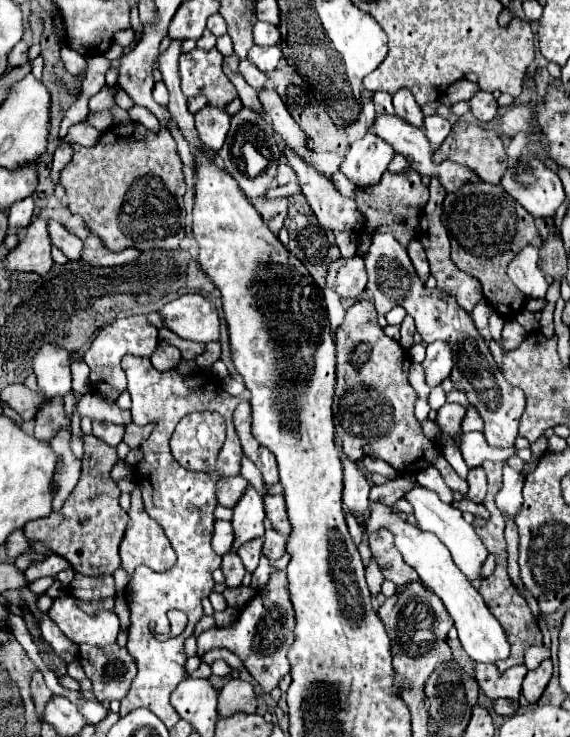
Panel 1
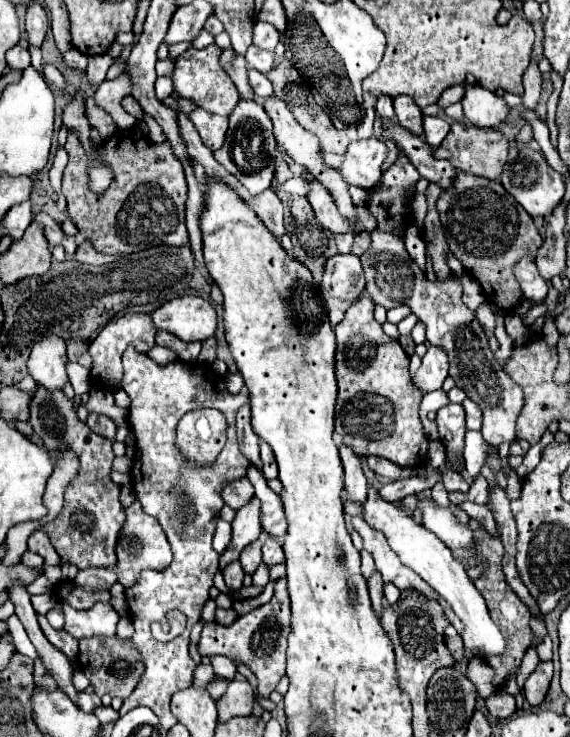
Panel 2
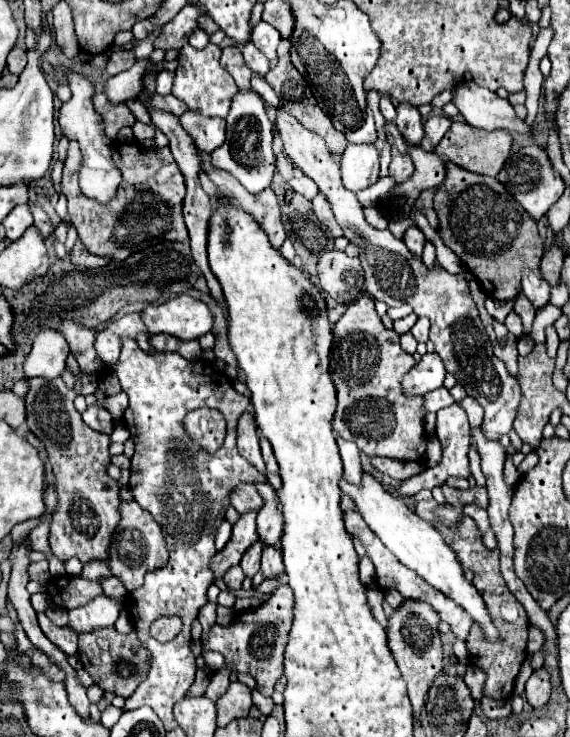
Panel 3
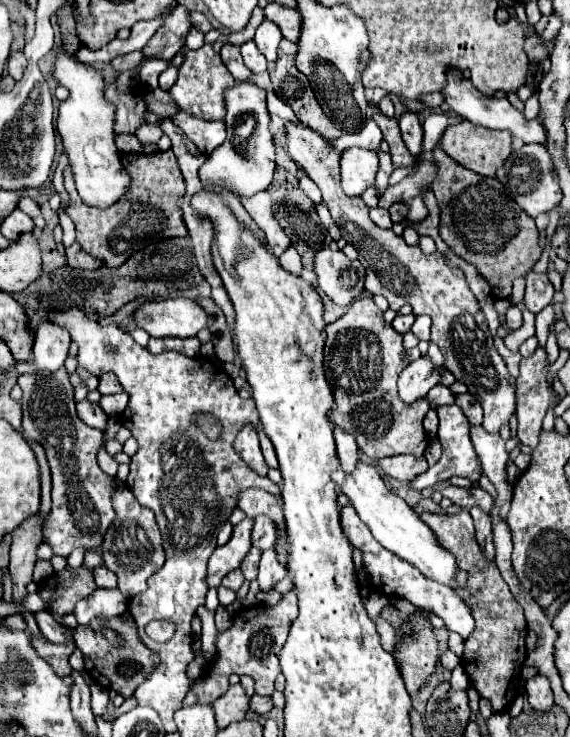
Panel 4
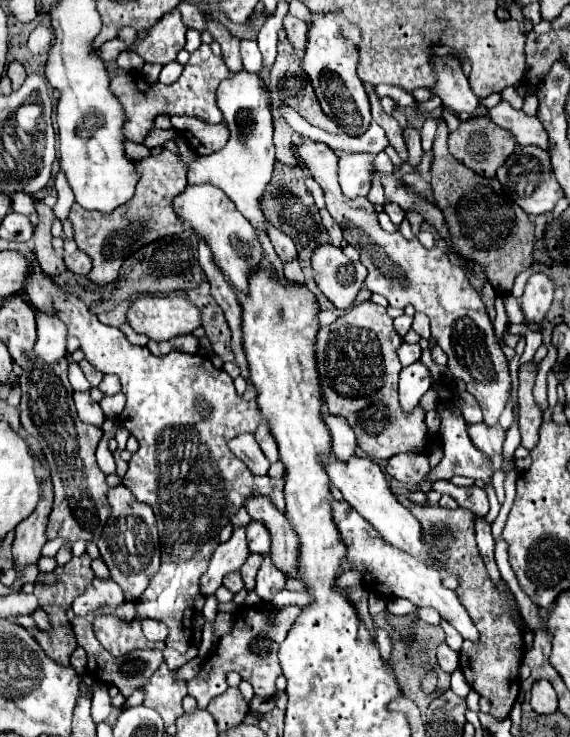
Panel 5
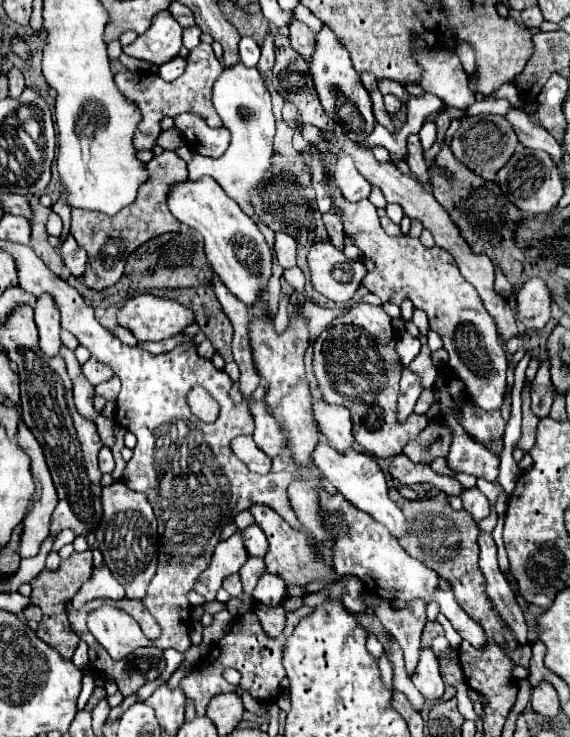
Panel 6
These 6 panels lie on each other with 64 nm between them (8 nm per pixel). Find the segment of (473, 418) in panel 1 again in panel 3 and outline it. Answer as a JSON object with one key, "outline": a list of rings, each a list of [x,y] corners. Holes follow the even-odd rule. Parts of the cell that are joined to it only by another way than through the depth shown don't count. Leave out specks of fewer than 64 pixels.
{"outline":[[[466,396],[462,402],[460,402],[460,406],[466,410],[466,414],[468,414],[468,420],[470,420],[470,428],[480,428],[480,424],[482,424],[482,408],[480,408],[480,404],[476,404],[476,400],[472,400],[470,396]]]}

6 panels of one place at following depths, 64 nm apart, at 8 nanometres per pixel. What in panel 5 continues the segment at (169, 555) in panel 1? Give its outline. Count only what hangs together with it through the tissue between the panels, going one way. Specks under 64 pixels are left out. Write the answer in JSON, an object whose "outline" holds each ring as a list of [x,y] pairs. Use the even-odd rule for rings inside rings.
{"outline":[[[124,486],[108,490],[108,502],[112,508],[112,516],[104,526],[104,532],[98,540],[98,550],[106,566],[110,568],[112,580],[124,590],[126,600],[136,600],[148,586],[148,580],[160,568],[160,538],[156,528],[154,512],[148,504],[136,500],[136,496]]]}

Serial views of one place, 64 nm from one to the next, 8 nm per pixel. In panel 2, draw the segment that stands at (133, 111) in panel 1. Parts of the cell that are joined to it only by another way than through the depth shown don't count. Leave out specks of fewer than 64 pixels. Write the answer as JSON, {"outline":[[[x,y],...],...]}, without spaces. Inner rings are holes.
{"outline":[[[144,113],[141,121],[149,128],[148,138],[151,142],[161,144],[167,139],[160,125],[151,116]]]}

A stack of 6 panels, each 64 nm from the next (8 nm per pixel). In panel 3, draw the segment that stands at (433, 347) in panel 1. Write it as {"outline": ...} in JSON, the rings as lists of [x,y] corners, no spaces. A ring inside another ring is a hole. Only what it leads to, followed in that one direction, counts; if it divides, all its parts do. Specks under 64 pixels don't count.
{"outline":[[[432,352],[432,354],[424,354],[422,360],[408,372],[408,376],[404,376],[404,392],[406,394],[428,394],[436,388],[442,386],[446,378],[446,368],[444,368],[444,362],[442,358]]]}

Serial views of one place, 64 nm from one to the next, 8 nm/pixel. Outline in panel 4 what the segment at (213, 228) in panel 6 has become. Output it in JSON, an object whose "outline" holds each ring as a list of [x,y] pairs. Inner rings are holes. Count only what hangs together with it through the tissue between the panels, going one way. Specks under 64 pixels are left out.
{"outline":[[[202,190],[192,198],[192,206],[196,208],[196,212],[202,212],[202,216],[208,216],[212,220],[218,232],[220,256],[226,262],[226,268],[232,272],[234,256],[240,252],[240,222],[214,192]]]}

